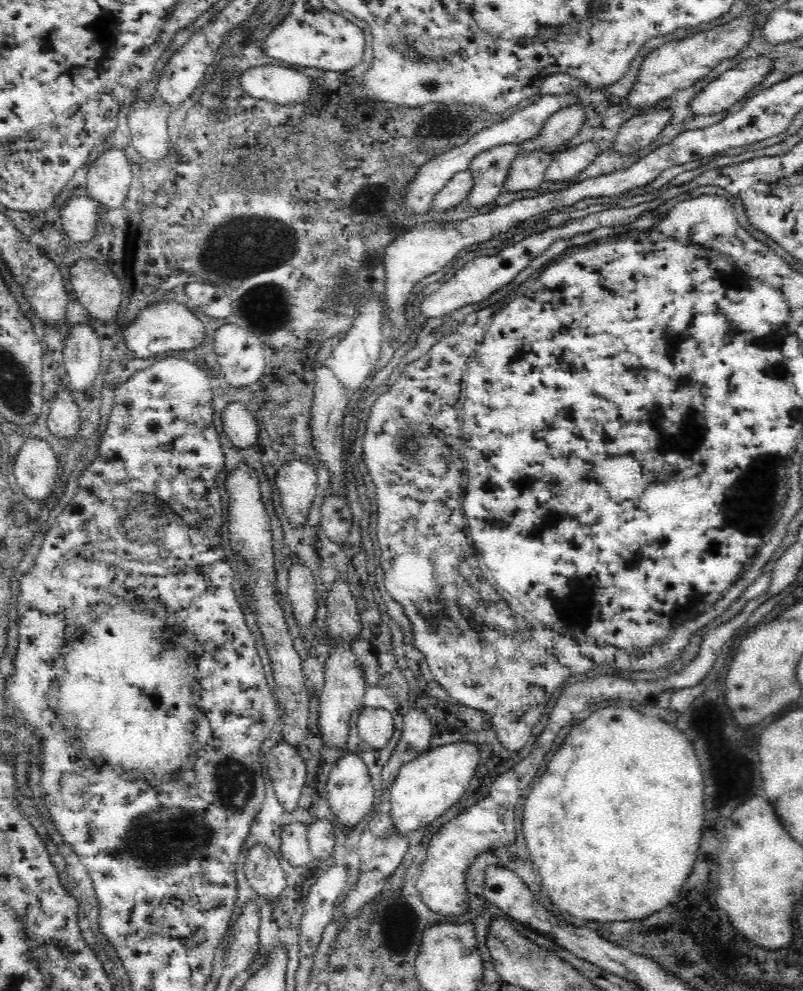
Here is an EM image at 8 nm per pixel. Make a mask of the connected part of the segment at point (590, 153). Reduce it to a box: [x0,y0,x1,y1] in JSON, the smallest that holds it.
[545,141,598,182]

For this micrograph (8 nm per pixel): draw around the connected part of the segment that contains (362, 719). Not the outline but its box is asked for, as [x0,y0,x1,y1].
[356,706,395,751]

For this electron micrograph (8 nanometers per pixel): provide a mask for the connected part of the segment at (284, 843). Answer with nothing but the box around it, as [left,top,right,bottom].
[280,820,313,867]

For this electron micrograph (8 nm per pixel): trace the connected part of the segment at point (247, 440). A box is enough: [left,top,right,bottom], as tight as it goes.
[222,404,258,448]

